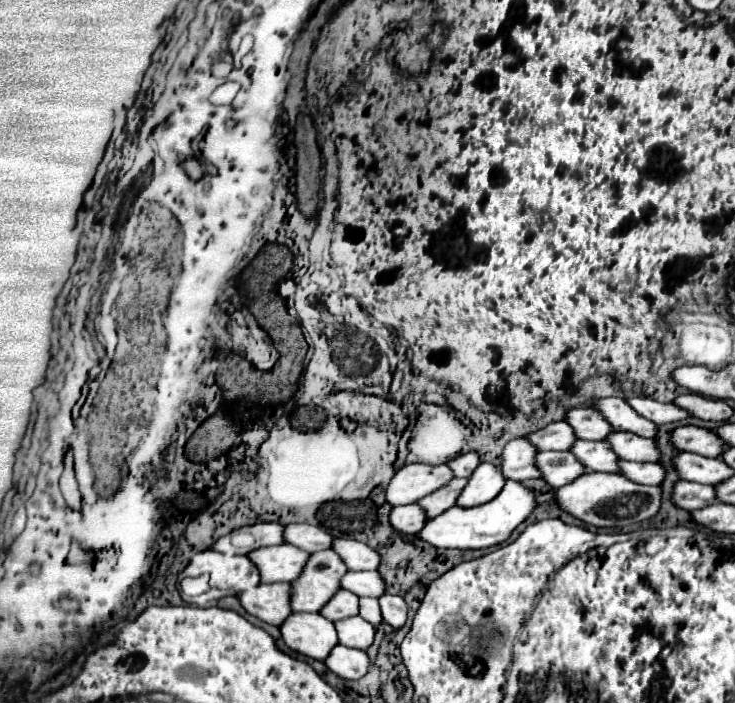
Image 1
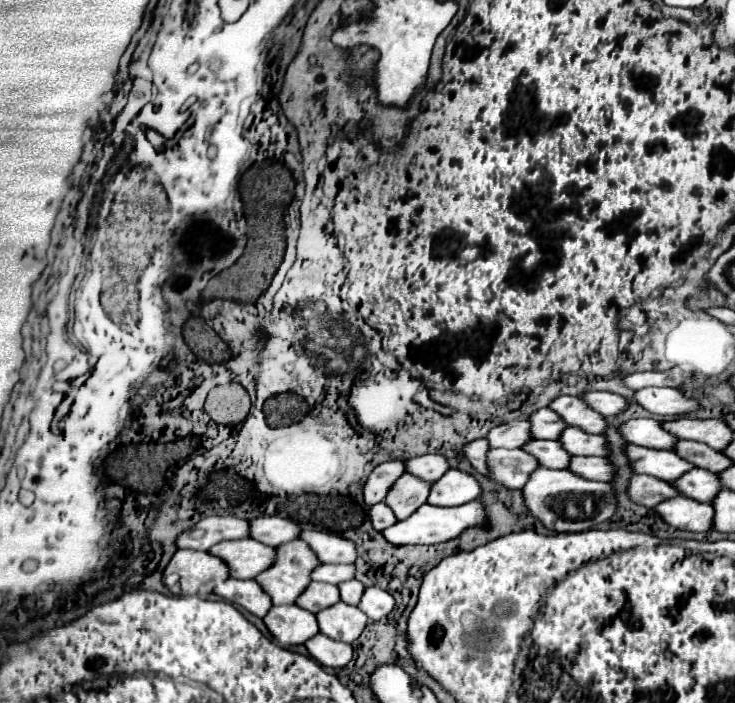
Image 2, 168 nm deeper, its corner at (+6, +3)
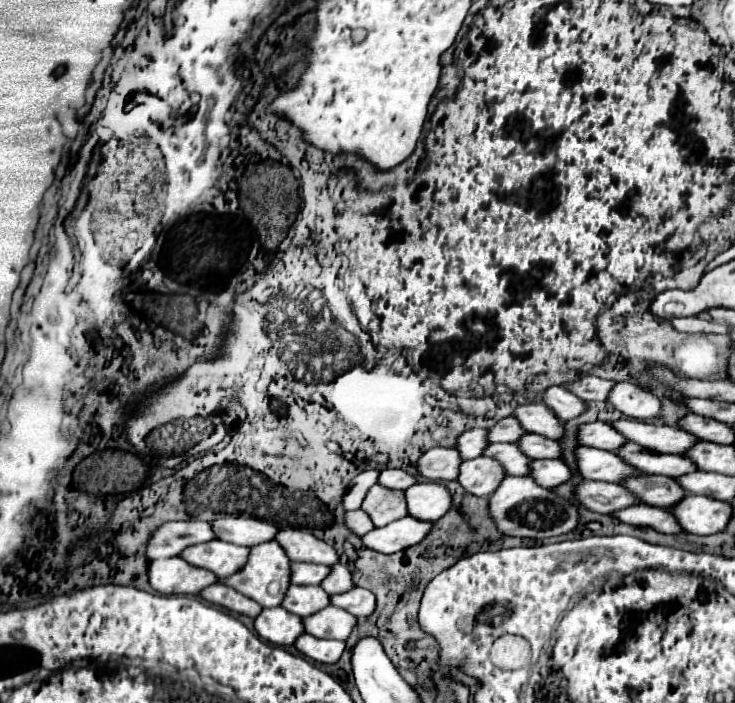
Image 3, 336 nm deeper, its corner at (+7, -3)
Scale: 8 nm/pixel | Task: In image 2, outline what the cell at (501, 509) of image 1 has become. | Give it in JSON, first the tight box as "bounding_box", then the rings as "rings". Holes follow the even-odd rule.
{"bounding_box":[381,500,485,546],"rings":[[[473,500],[473,502],[467,502],[463,506],[455,506],[455,508],[439,508],[439,506],[423,504],[409,518],[405,518],[401,522],[395,522],[393,526],[381,530],[381,534],[387,542],[391,542],[395,546],[439,544],[439,542],[447,542],[447,540],[459,536],[469,526],[479,526],[479,524],[485,524],[485,508],[483,508],[481,500]]]}

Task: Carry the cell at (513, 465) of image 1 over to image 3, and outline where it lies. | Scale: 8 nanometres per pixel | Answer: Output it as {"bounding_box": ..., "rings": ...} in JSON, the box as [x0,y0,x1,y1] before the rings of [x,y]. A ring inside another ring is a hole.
{"bounding_box":[418,448,460,480],"rings":[[[432,448],[418,460],[418,470],[430,480],[456,480],[460,464],[456,448]]]}

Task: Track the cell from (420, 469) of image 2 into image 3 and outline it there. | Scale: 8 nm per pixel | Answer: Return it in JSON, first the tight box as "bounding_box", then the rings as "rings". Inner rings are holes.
{"bounding_box":[378,468,418,490],"rings":[[[388,468],[382,470],[378,482],[380,482],[382,486],[386,486],[386,488],[396,488],[396,490],[406,490],[406,488],[418,484],[416,476],[404,472],[404,470],[388,470]]]}

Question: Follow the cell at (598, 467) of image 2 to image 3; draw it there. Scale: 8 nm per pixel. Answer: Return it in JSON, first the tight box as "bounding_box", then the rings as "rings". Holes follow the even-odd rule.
{"bounding_box":[530,460,574,488],"rings":[[[534,460],[530,468],[530,476],[544,488],[556,488],[574,476],[562,460]]]}

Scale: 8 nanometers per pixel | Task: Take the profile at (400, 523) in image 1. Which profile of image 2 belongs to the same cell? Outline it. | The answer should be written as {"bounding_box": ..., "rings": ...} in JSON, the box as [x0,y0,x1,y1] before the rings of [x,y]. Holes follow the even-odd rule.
{"bounding_box":[367,504,395,530],"rings":[[[375,504],[367,510],[369,518],[371,518],[371,526],[375,530],[381,530],[381,528],[389,528],[391,524],[395,524],[395,514],[391,512],[391,508],[387,508],[385,504]]]}

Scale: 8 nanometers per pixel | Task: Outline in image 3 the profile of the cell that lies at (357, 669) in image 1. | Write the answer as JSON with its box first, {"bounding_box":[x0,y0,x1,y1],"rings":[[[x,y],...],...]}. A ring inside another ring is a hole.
{"bounding_box":[294,634,344,664],"rings":[[[302,634],[298,642],[294,644],[296,650],[304,656],[308,656],[314,662],[322,664],[336,664],[344,652],[344,644],[338,640],[320,640],[310,634]]]}

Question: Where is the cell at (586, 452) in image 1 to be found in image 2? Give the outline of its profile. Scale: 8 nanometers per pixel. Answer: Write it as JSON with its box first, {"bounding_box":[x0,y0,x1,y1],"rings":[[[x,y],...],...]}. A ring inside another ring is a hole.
{"bounding_box":[521,440,569,468],"rings":[[[529,440],[521,446],[527,454],[531,454],[539,466],[545,468],[567,468],[569,454],[559,448],[559,442],[555,440]]]}

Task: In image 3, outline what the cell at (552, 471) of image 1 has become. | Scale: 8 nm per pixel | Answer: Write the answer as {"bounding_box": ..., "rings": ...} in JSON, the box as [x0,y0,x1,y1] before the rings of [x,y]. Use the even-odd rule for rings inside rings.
{"bounding_box":[458,456,506,496],"rings":[[[484,456],[464,460],[458,476],[462,488],[474,496],[490,496],[498,488],[498,482],[502,482],[502,478],[506,478],[504,466],[498,460]]]}

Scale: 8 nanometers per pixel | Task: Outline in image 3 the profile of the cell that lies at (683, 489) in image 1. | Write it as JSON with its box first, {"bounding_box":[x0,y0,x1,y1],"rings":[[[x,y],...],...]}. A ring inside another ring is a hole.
{"bounding_box":[576,480,640,514],"rings":[[[584,480],[576,488],[576,498],[582,506],[600,514],[614,514],[618,510],[640,504],[640,498],[624,490],[622,484],[594,482],[594,480]]]}

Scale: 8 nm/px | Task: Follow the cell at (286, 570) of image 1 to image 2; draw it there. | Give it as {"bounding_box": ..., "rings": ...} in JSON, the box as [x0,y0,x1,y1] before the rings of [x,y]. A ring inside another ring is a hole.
{"bounding_box":[209,538,275,580],"rings":[[[251,538],[223,540],[211,546],[209,554],[221,558],[229,568],[231,578],[239,580],[255,578],[263,568],[267,568],[267,564],[271,564],[271,560],[275,560],[275,548]]]}

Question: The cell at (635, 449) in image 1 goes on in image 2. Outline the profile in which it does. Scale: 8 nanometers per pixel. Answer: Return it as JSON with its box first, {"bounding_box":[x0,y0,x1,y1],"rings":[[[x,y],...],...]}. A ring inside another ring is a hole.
{"bounding_box":[559,428,607,456],"rings":[[[565,428],[559,436],[559,444],[573,456],[607,456],[605,438],[587,434],[581,428]]]}

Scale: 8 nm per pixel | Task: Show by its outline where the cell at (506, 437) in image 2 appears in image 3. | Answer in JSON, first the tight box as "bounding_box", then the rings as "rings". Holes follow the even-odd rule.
{"bounding_box":[456,428,490,460],"rings":[[[474,428],[474,430],[464,432],[464,434],[458,438],[456,448],[460,450],[460,456],[462,456],[464,460],[470,460],[470,458],[482,456],[482,450],[486,450],[488,444],[490,444],[490,442],[486,442],[486,428]]]}

